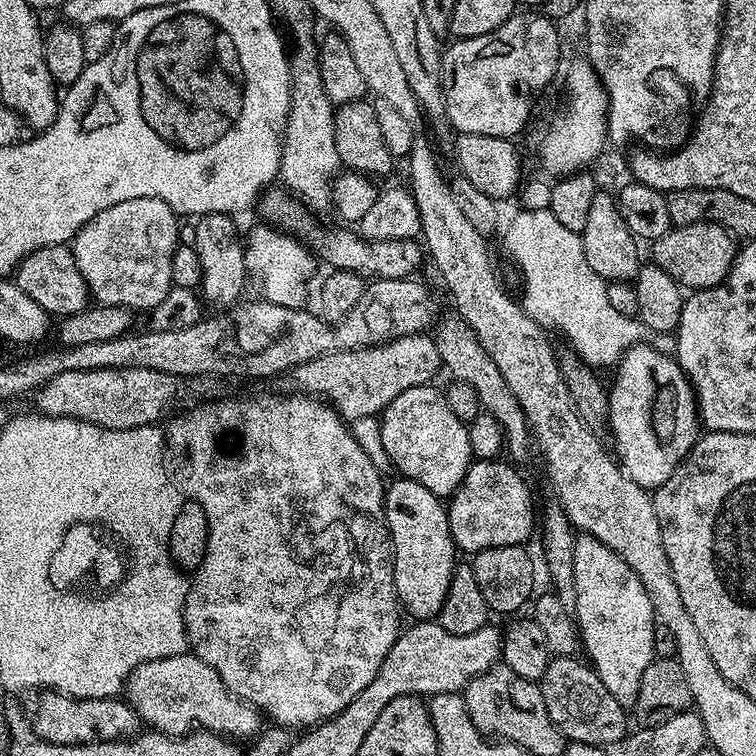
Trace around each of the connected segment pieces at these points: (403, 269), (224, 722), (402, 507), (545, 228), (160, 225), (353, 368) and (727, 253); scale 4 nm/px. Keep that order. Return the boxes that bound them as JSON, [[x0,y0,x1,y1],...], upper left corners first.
[[259,186,426,280],[126,651,261,742],[384,479,458,622],[504,207,645,370],[70,198,182,310],[290,334,443,422],[651,220,737,290]]

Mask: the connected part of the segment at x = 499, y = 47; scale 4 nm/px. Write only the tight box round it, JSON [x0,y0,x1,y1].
[442,11,561,138]

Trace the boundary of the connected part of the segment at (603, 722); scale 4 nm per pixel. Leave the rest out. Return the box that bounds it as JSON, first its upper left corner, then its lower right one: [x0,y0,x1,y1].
[538,656,630,746]

